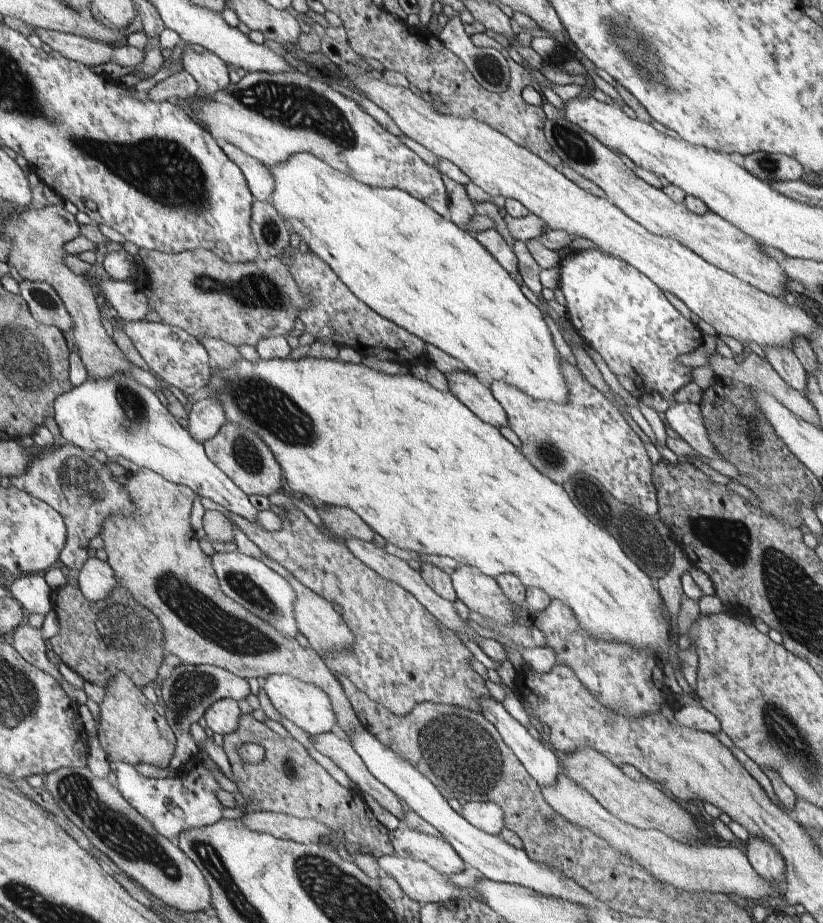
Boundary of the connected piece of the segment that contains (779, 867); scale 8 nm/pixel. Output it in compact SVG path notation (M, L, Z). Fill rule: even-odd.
M749 836L746 842L747 859L754 870L765 878L765 881L777 883L785 876L785 860L783 856L760 837Z

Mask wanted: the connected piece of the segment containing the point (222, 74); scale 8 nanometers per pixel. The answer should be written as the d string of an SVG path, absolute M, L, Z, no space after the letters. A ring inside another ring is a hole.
M184 46L181 55L183 68L196 80L199 93L204 97L211 97L215 92L225 89L229 84L228 73L230 68L213 52L196 52L188 46Z

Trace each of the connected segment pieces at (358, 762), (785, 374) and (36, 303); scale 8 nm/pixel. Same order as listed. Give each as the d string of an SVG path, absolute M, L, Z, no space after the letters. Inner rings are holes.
M332 731L319 735L310 735L314 740L314 747L318 752L328 756L346 774L358 784L362 792L368 792L382 808L391 812L403 822L403 807L397 794L384 786L364 764L362 757L354 750L350 740L339 738Z
M764 347L767 361L774 370L798 392L804 394L807 385L807 372L795 352L790 347Z
M20 280L20 296L27 301L35 319L43 325L56 325L61 331L72 330L73 320L56 290L47 282Z

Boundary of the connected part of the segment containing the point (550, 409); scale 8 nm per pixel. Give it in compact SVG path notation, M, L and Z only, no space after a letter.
M562 357L570 400L560 404L532 398L506 381L488 382L508 416L508 424L521 440L520 450L549 479L562 485L571 475L584 473L596 478L618 502L632 506L646 516L658 516L656 487L650 457L638 434L624 419L619 408Z

